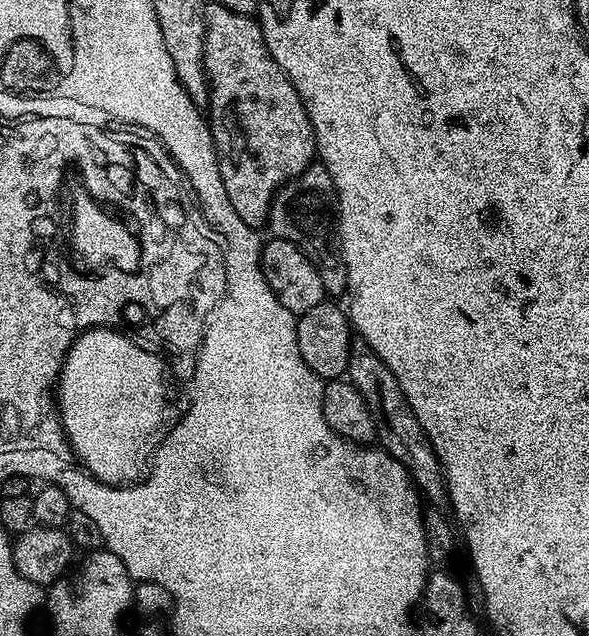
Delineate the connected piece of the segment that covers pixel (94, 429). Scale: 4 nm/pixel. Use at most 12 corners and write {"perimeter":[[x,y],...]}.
{"perimeter":[[117,328],[75,339],[56,386],[105,485],[140,425],[168,426],[167,362]]}

